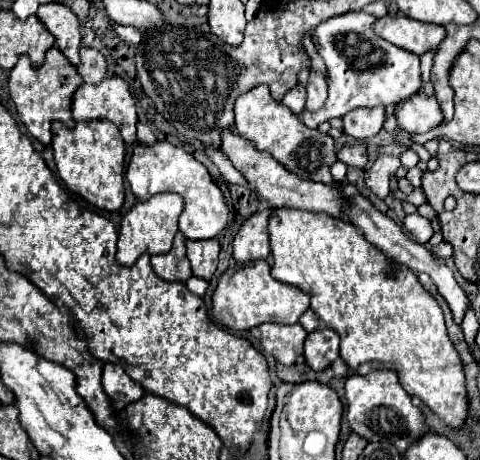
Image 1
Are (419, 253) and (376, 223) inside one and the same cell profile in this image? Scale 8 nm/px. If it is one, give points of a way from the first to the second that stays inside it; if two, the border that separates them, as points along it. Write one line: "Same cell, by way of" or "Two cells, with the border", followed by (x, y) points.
Same cell, by way of (398, 235)

